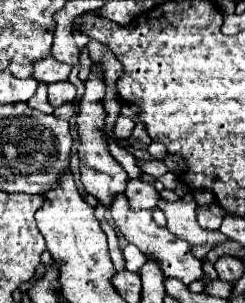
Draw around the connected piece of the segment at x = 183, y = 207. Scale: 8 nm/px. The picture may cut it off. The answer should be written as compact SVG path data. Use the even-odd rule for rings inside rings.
M189 200L189 202L159 202L159 208L165 212L167 216L167 230L171 234L175 234L177 238L189 242L191 246L199 246L199 244L209 244L211 248L217 248L219 244L227 242L229 238L219 232L219 230L205 230L197 224L195 218L195 208L197 202Z

